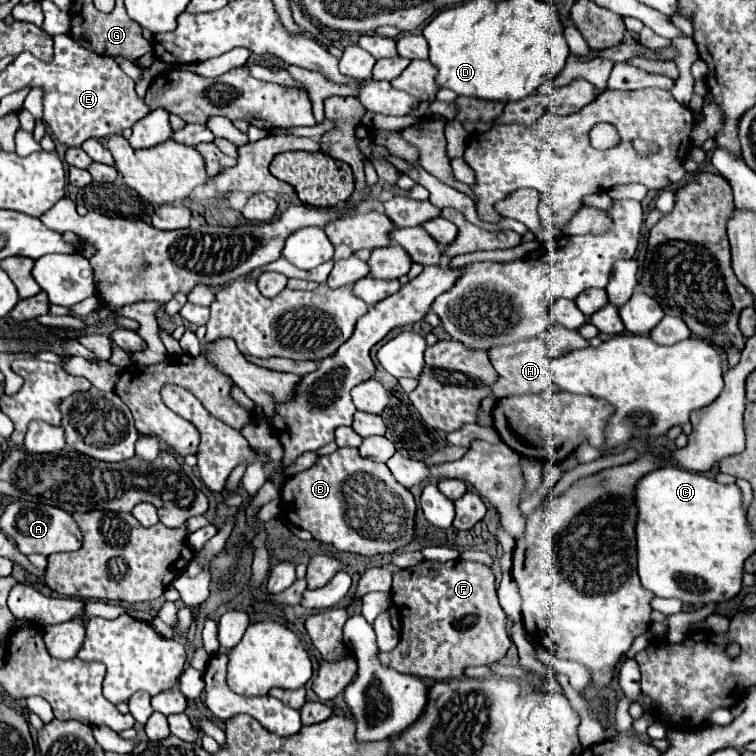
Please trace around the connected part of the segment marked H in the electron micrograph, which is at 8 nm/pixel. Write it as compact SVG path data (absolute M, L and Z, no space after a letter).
M539 338L519 340L517 344L491 348L489 358L491 358L495 370L499 372L499 380L493 384L493 396L495 398L505 398L505 396L511 396L511 394L561 392L555 386L555 368L553 368L553 362L551 362L555 358L549 356L545 342Z

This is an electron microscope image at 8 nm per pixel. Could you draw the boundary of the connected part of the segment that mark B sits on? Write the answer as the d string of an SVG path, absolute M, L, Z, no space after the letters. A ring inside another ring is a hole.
M339 448L329 456L321 456L311 468L287 478L281 488L281 502L283 514L289 522L303 530L309 530L315 540L333 544L337 550L363 556L375 556L385 552L391 554L415 540L413 494L393 480L387 464L377 464L373 460L361 458L357 448Z

